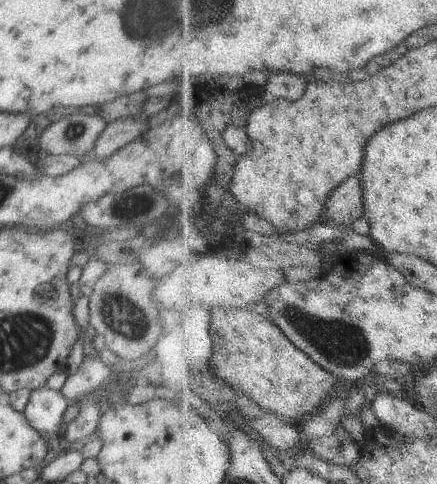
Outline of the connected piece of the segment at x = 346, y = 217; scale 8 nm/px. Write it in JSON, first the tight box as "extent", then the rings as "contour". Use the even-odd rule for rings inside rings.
{"extent":[327,173,367,227],"contour":[[[362,173],[344,183],[344,187],[340,187],[336,195],[332,195],[327,207],[327,215],[339,222],[342,227],[351,227],[353,223],[356,224],[364,218],[367,208]]]}

